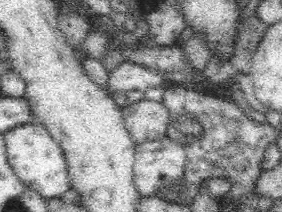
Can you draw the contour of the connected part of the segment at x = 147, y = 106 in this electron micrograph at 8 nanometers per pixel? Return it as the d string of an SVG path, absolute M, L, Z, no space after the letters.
M144 98L133 104L128 103L121 110L126 129L135 145L167 135L170 116L163 103Z

